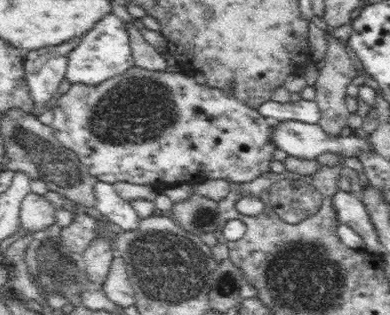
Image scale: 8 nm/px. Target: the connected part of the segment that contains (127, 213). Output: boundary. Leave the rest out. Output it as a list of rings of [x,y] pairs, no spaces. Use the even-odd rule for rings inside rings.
[[[96,180],[93,184],[95,207],[104,214],[112,224],[118,224],[122,230],[138,230],[141,216],[135,210],[134,204],[122,199],[115,185]]]

